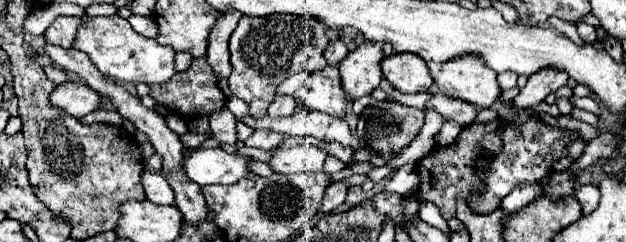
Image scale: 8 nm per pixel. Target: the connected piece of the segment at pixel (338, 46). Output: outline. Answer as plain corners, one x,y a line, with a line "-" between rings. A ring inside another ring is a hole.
337,39
337,41
331,41
327,47
325,47
325,53
323,53
323,57
327,59
327,63
329,65
339,65
339,61
343,59
347,55
347,47
345,47
345,43
341,41
341,39

